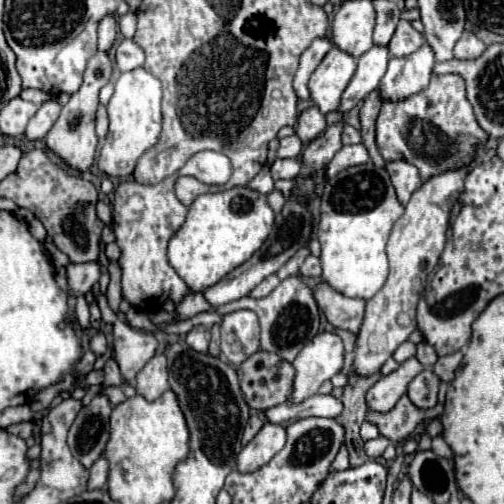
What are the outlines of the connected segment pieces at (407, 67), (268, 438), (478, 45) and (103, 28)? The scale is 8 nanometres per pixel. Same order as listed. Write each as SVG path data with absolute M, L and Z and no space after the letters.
M423 45L415 53L405 57L391 57L387 73L383 75L379 85L385 101L399 101L423 91L429 85L433 65L435 53L429 45Z
M265 423L261 431L251 439L251 443L247 443L239 453L237 469L249 473L263 467L267 461L273 459L273 455L277 455L285 447L285 439L287 439L285 427Z
M465 31L455 45L455 59L477 59L485 51L485 43L475 33Z
M107 15L99 23L99 49L111 49L117 35L117 19L115 15Z

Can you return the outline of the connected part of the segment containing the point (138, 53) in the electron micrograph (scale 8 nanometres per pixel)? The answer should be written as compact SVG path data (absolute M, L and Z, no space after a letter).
M123 39L117 47L117 67L119 71L131 71L145 63L143 49L133 39Z

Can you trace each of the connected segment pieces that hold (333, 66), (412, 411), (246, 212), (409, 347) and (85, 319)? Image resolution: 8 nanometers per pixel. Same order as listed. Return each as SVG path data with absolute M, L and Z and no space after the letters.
M331 47L319 67L313 71L309 79L309 91L313 103L321 113L331 113L339 107L341 93L345 91L349 79L357 69L357 59L339 47Z
M403 395L389 413L385 415L369 413L369 421L373 421L379 427L381 435L385 435L389 441L399 443L417 429L419 421L423 421L425 417L439 417L439 415L441 415L441 407L431 411L421 411L409 401L407 395Z
M249 187L199 195L189 207L185 223L169 243L169 263L193 291L205 291L243 265L263 245L271 227L273 209L267 197Z
M405 341L405 343L401 343L401 345L397 347L397 351L393 353L393 359L395 359L397 363L403 363L403 361L411 359L413 355L415 355L415 343Z
M85 296L77 297L75 312L79 326L82 329L91 328L89 305L85 299Z

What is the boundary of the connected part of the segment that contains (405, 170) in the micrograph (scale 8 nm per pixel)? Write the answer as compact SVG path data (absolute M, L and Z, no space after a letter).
M405 159L399 161L389 161L385 165L387 173L391 175L391 183L395 185L397 197L403 205L407 205L411 193L421 185L421 177L419 177L419 169L415 165L411 165Z

